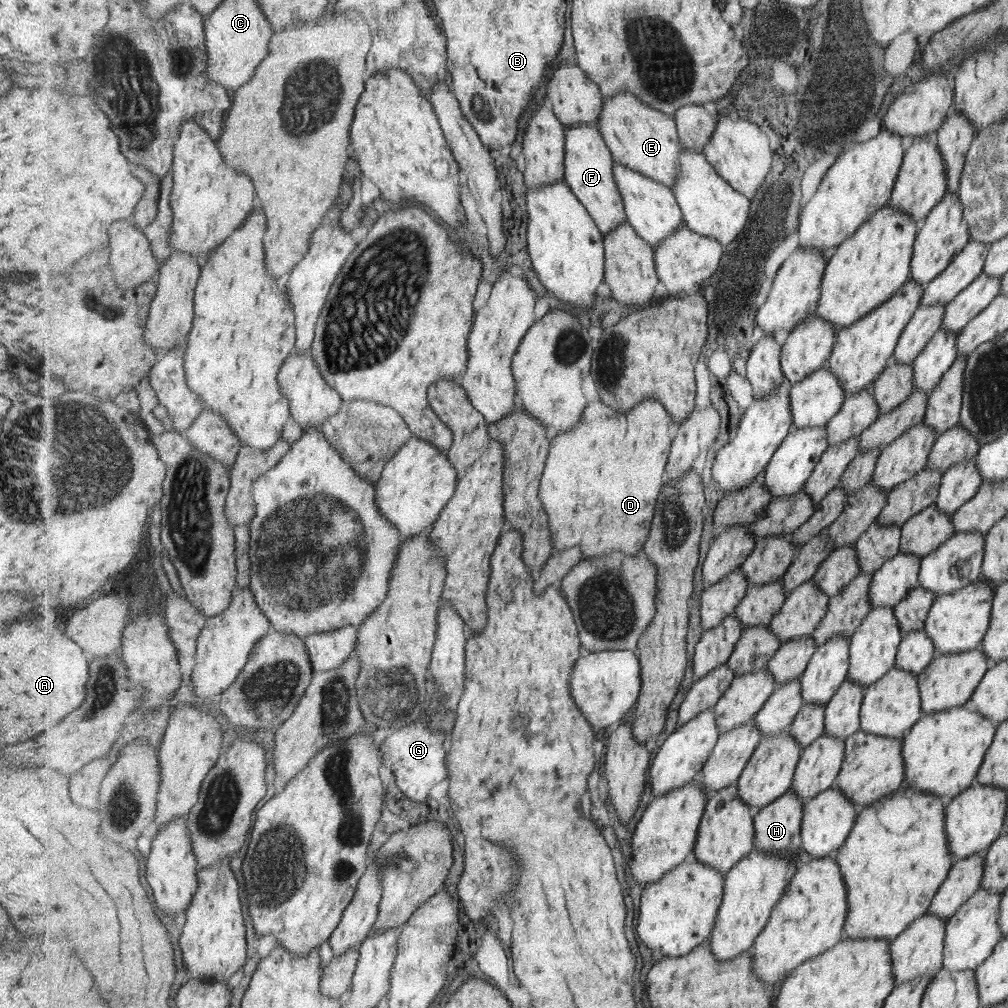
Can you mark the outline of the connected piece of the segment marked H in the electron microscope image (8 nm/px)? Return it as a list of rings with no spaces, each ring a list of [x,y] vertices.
[[[794,790],[768,804],[754,817],[755,848],[763,853],[787,853],[797,857],[802,846],[804,804]]]

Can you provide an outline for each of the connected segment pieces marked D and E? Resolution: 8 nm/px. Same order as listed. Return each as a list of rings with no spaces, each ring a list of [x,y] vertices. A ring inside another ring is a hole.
[[[647,398],[647,402],[626,413],[611,410],[605,402],[589,403],[580,421],[575,430],[552,437],[539,491],[550,518],[554,552],[581,546],[585,556],[598,557],[613,551],[638,555],[644,550],[657,516],[663,474],[674,443],[669,430],[676,420],[661,402]]]
[[[619,93],[604,99],[598,129],[610,147],[615,163],[621,163],[621,166],[627,166],[639,174],[649,175],[674,190],[681,172],[679,157],[683,146],[676,120],[670,114],[649,106],[636,94]]]

